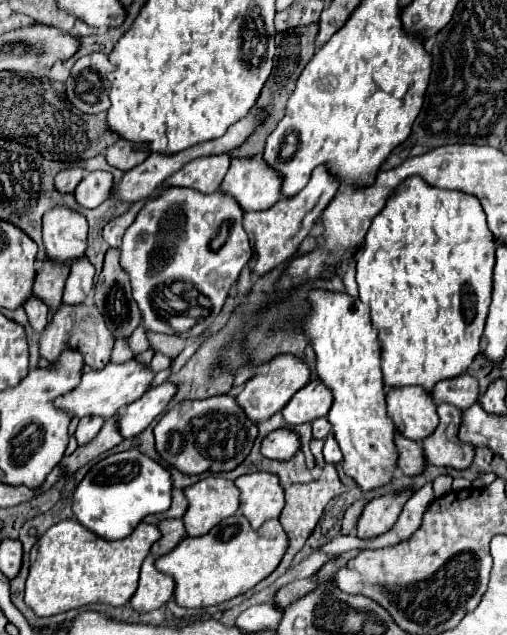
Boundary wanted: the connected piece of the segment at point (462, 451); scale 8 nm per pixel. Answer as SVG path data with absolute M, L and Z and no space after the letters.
M446 403L438 405L440 423L436 431L422 441L424 457L428 463L442 467L456 467L456 469L466 469L472 463L474 447L458 439L460 415L462 411L458 407Z

